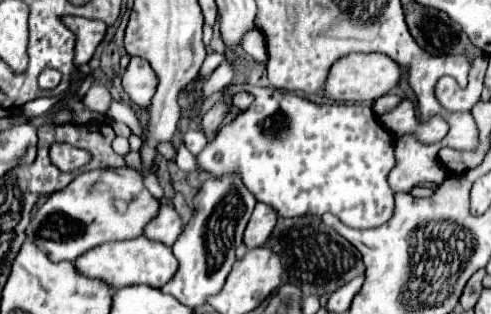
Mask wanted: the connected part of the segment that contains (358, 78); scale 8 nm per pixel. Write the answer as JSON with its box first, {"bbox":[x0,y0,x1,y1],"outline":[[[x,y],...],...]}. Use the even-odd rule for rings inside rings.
{"bbox":[325,53,403,103],"outline":[[[351,53],[343,59],[339,59],[327,77],[325,83],[325,95],[333,101],[355,101],[355,103],[363,103],[363,101],[375,101],[377,97],[389,93],[393,87],[399,85],[403,69],[399,67],[399,63],[395,63],[391,57],[383,55],[383,53]]]}

